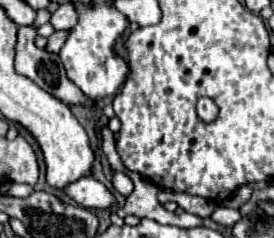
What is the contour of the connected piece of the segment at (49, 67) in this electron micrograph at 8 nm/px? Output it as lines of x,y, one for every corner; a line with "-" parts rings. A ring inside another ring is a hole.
24,26
18,30
16,72
30,78
42,90
68,106
92,108
96,102
84,96
84,92
76,84
72,84
72,80
68,80
64,64
60,64
60,56
36,48
34,38
36,30
32,26

